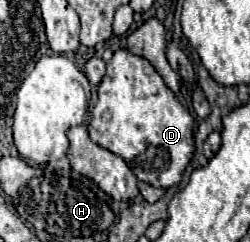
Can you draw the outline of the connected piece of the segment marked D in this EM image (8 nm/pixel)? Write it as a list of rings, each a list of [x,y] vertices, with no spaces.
[[[116,50],[112,60],[106,64],[106,74],[98,86],[98,102],[92,108],[92,120],[88,124],[88,132],[92,142],[120,156],[134,176],[142,182],[148,182],[158,188],[172,188],[182,180],[182,174],[192,160],[194,154],[194,118],[180,104],[176,94],[164,84],[162,76],[154,70],[146,58],[140,58],[128,50]]]

